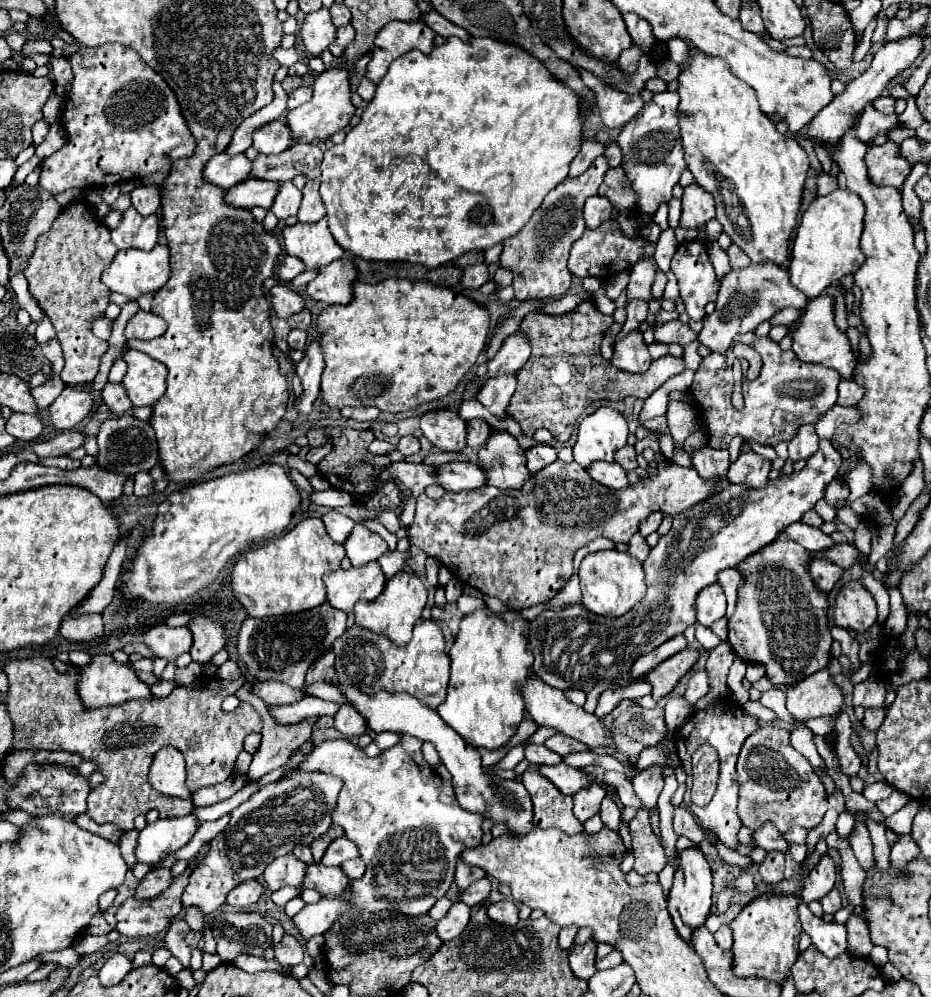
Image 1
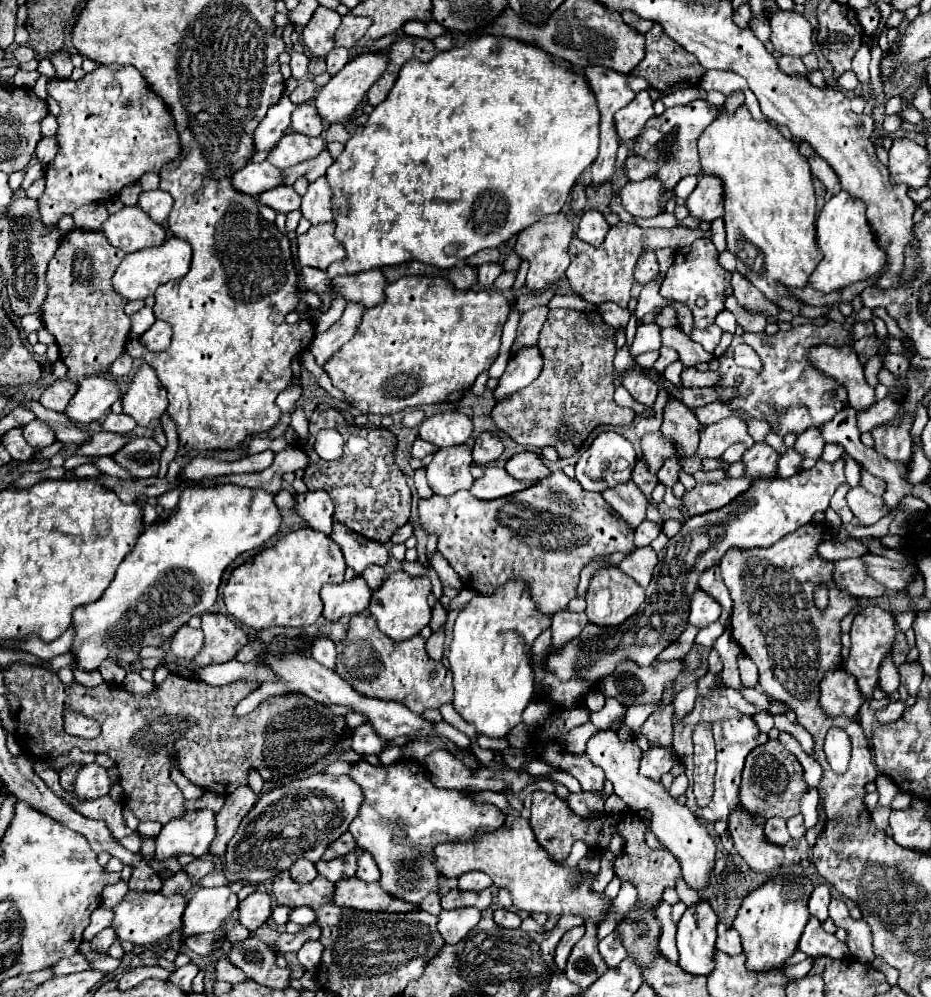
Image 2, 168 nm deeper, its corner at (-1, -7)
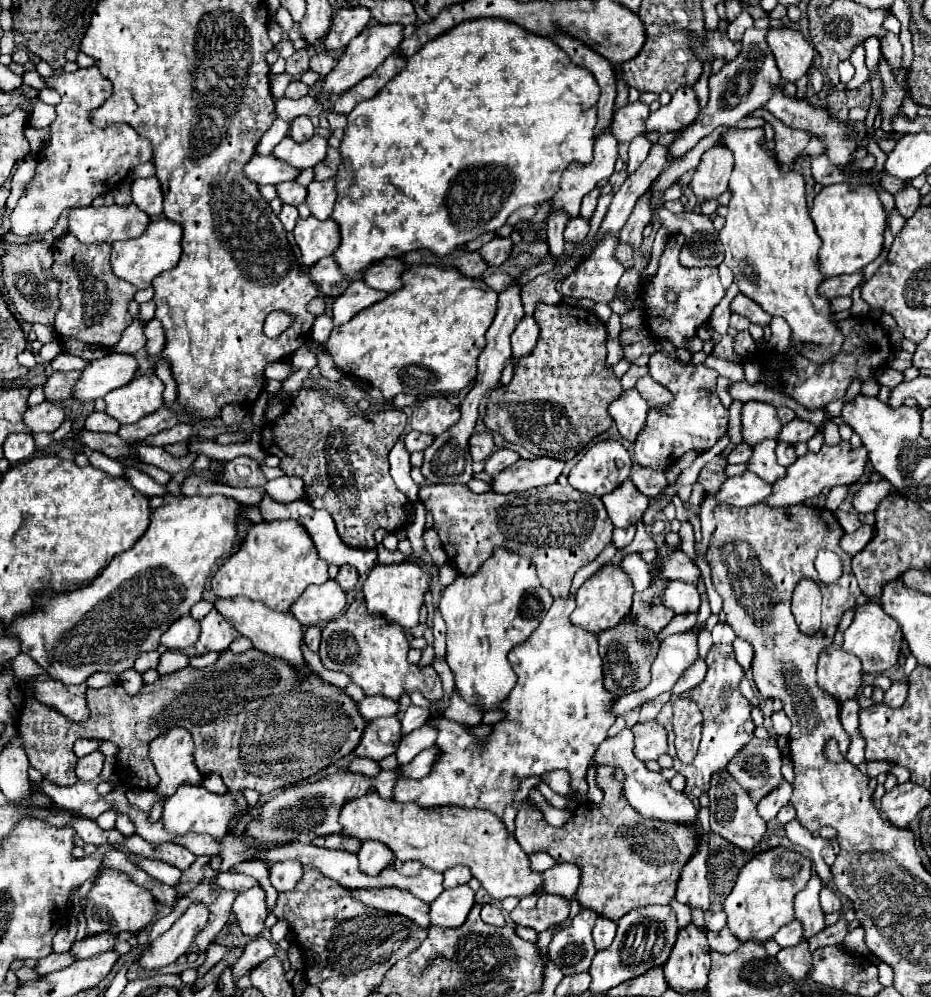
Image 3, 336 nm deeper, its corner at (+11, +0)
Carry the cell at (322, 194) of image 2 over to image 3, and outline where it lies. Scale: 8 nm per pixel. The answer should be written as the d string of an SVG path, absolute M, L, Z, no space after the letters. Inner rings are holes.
M311 181L307 187L307 207L311 211L313 217L325 221L329 219L331 211L333 211L333 203L337 199L337 191L335 191L335 181Z

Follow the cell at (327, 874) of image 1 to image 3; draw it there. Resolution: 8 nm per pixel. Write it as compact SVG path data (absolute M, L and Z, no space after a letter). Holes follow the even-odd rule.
M381 887L381 889L365 889L365 891L349 891L353 899L381 911L399 913L413 919L417 925L429 925L429 905L417 899L411 891L399 891L397 887Z

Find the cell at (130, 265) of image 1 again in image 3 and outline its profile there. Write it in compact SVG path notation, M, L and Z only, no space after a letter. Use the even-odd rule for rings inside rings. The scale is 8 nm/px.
M165 217L151 221L147 231L141 237L113 243L113 253L111 253L113 273L123 281L129 281L137 289L149 287L153 277L157 277L159 273L169 271L177 265L177 261L181 257L181 237L183 235L181 235L181 225L179 223L169 221Z

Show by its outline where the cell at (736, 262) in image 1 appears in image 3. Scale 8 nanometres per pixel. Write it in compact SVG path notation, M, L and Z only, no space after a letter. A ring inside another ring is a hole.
M741 293L731 301L731 311L747 317L751 323L767 325L771 321L771 315L769 313L765 313L757 303L753 303L749 297L745 297Z

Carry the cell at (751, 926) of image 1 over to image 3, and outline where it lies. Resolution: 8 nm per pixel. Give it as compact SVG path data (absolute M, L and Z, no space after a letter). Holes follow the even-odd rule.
M771 849L753 857L739 873L739 879L733 891L727 895L723 903L723 911L727 913L727 927L741 941L759 941L765 943L773 939L773 935L787 923L795 919L793 901L795 895L807 885L811 877L811 861L799 853L789 849Z

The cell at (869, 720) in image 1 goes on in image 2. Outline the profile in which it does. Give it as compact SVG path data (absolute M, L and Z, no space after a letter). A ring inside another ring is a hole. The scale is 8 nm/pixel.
M897 700L897 702L891 702L889 706L885 706L883 710L877 712L877 720L879 724L887 724L887 722L895 722L901 718L901 714L905 712L905 702L903 700Z

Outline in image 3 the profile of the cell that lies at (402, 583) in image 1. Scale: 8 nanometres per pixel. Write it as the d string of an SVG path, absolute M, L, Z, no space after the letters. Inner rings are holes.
M377 563L363 583L367 611L383 615L387 623L397 623L403 629L415 627L419 623L419 607L423 605L423 593L429 589L429 579L431 575L423 571L417 563L393 563L393 565Z

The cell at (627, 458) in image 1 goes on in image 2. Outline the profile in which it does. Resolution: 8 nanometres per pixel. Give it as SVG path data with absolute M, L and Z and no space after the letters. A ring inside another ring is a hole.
M641 460L635 464L635 468L633 468L633 478L631 478L631 480L641 488L641 492L643 492L647 498L651 496L653 488L659 484L657 476L653 476L653 474L647 470L645 462L641 462Z

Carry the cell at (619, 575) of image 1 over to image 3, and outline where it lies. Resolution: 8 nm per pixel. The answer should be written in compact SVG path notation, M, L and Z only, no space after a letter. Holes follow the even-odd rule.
M607 563L575 591L577 607L571 613L571 621L591 633L601 633L605 629L619 625L621 619L627 617L631 609L631 597L633 597L633 583L629 575L621 567Z

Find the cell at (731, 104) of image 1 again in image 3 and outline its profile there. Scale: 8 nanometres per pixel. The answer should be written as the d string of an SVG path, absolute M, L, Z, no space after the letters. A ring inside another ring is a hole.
M731 127L719 139L719 145L729 147L729 151L735 155L735 167L729 179L731 199L727 205L725 225L719 231L719 239L725 247L723 263L733 271L735 283L739 285L741 293L753 299L755 303L759 303L769 315L783 317L791 325L791 341L797 347L807 345L805 357L811 359L813 363L823 363L839 351L843 343L843 335L839 333L835 321L831 319L829 299L817 295L817 285L823 281L817 269L817 251L821 247L821 239L809 217L803 175L797 171L783 171L777 157L761 143L763 135L765 135L763 127L757 129Z

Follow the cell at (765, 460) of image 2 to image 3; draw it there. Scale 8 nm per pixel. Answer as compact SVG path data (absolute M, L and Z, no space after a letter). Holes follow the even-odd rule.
M761 401L743 403L743 443L755 447L763 439L777 439L781 431L781 423L775 415L775 407Z

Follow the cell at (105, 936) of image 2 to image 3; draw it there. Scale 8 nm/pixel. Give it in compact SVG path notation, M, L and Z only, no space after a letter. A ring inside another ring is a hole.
M103 933L103 935L87 935L81 941L73 941L69 953L75 959L89 959L89 957L93 957L97 953L111 951L113 945L115 945L115 939L109 933Z

